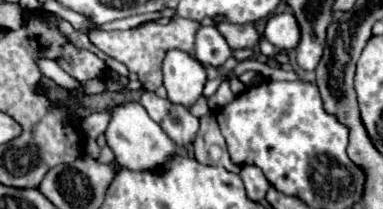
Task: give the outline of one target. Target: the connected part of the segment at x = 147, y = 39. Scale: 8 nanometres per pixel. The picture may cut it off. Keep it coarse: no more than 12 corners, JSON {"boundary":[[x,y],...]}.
{"boundary":[[174,18],[130,30],[90,30],[88,40],[138,74],[162,86],[168,50],[194,56],[200,24]]}

